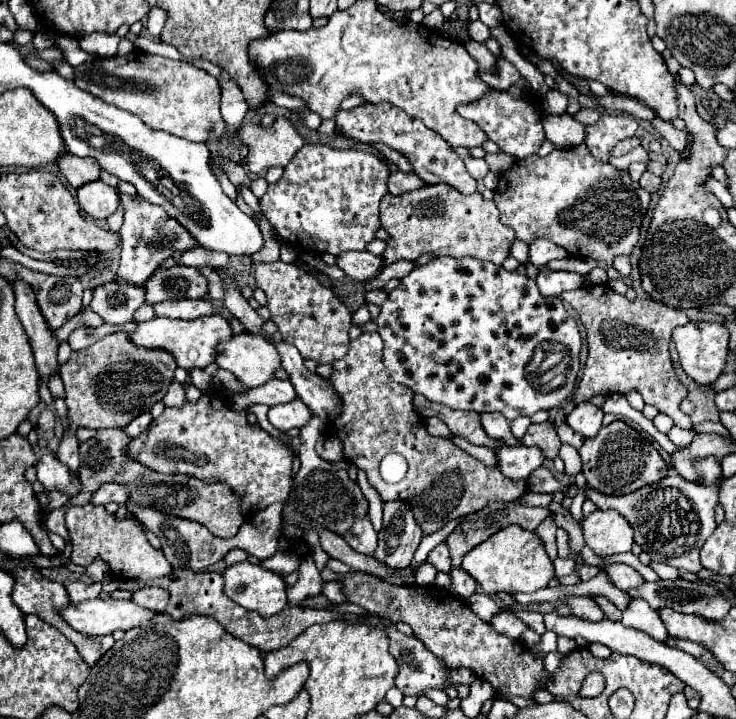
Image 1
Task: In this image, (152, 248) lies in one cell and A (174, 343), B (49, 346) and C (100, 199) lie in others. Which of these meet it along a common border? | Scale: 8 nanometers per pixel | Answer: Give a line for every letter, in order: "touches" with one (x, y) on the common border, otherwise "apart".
A: apart
B: apart
C: touches (119, 200)

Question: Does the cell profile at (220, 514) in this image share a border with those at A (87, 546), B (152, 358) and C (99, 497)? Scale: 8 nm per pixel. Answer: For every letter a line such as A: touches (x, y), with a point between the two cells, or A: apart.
A: touches (81, 505)
B: touches (109, 427)
C: touches (112, 482)

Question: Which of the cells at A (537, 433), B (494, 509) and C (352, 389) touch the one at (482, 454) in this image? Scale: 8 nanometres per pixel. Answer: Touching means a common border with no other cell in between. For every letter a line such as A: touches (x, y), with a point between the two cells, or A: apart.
A: apart
B: apart
C: touches (471, 455)

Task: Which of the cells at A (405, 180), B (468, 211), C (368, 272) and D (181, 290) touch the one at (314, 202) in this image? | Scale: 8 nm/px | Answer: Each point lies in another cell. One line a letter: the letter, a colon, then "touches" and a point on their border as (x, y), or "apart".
A: touches (387, 182)
B: touches (379, 209)
C: touches (351, 250)
D: apart

